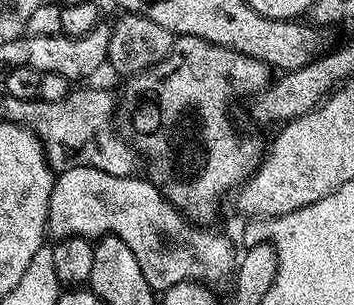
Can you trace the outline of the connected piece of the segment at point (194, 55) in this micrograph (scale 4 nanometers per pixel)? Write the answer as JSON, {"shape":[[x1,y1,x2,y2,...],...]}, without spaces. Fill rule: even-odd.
{"shape":[[194,36,175,37,174,46,170,50,170,54,163,62,154,66,150,70,144,71,142,74,135,74,129,79,130,82,126,86,126,91,123,92,122,98,120,94,120,126,124,131,125,137,128,139,131,146,140,155,144,166,150,169,148,174,149,181,153,182,158,187,158,191,168,199,175,208,189,218,195,224,210,224,214,217,218,214,218,209,222,206,222,194,233,195,235,191,242,187,248,179,250,179,254,171,257,170,264,157,264,142,258,138,241,138,234,131,234,126,230,123,230,98,238,98,241,94,255,96,262,93,272,81,271,67,265,66,260,60,244,56,235,50,229,50,223,46,217,46,206,40,200,40]]}

